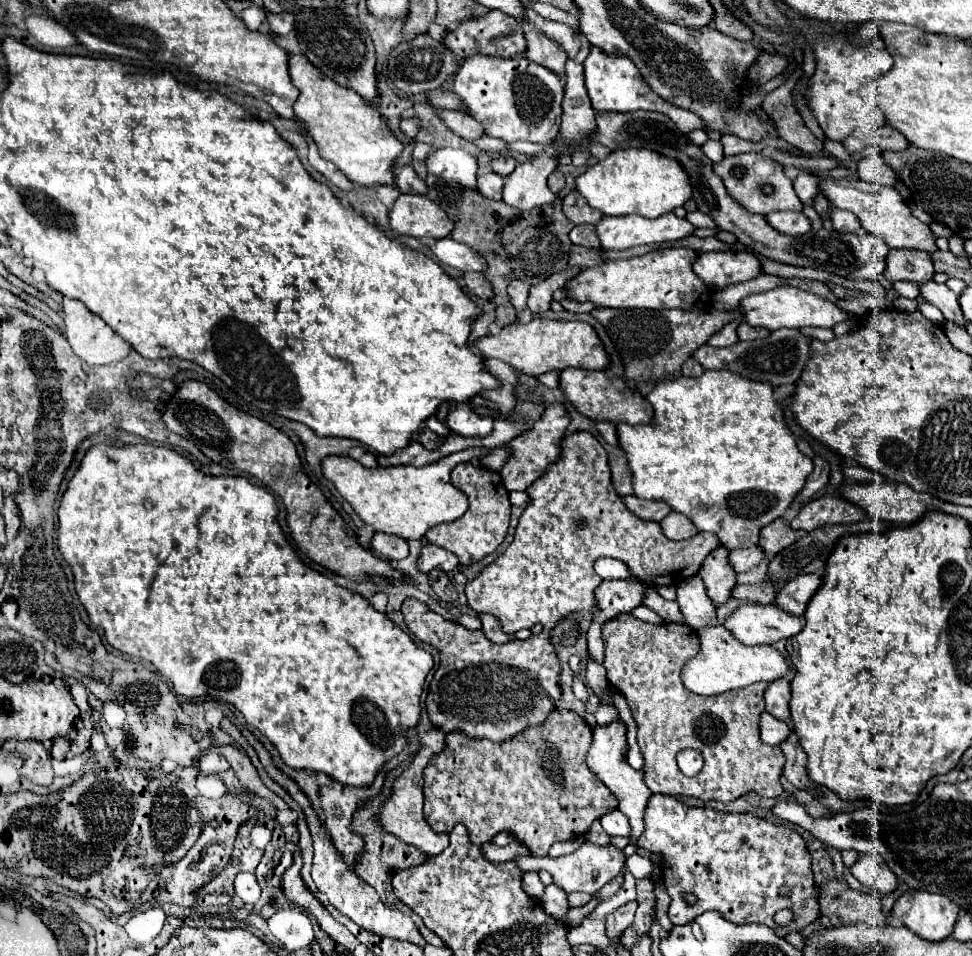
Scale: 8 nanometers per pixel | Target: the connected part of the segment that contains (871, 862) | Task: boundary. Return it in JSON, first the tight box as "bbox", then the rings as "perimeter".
{"bbox":[850,852,898,892],"perimeter":[[[860,852],[858,862],[850,868],[850,872],[854,874],[856,880],[860,880],[862,884],[866,884],[878,892],[892,892],[898,886],[896,876],[892,876],[892,872],[888,872],[888,866],[884,864],[882,856],[878,856],[878,854]]]}

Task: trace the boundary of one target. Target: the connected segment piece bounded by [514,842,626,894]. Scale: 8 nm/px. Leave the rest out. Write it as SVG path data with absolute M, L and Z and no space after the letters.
M584 842L576 852L566 854L566 856L558 856L558 858L535 857L535 856L519 856L514 859L518 867L524 871L540 871L548 870L552 874L552 880L556 886L560 886L566 894L572 892L598 892L604 884L608 884L610 880L614 880L616 876L624 874L624 864L626 864L626 854L616 848L614 844L590 844Z

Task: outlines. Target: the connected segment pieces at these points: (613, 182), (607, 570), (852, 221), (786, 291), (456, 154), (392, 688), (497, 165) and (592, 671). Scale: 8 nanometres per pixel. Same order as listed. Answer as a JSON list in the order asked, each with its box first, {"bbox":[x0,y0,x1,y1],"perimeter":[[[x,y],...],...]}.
[{"bbox":[576,148,692,218],"perimeter":[[[646,148],[610,152],[604,160],[596,162],[576,178],[576,190],[586,198],[592,208],[600,210],[604,216],[640,214],[648,218],[658,218],[682,206],[692,196],[688,176],[684,176],[680,164],[656,152],[648,152]]]},{"bbox":[594,558,632,580],"perimeter":[[[599,558],[594,563],[594,570],[602,580],[628,580],[628,578],[632,578],[630,568],[622,560],[614,558]]]},{"bbox":[832,210,862,234],"perimeter":[[[832,210],[832,224],[838,232],[852,232],[858,234],[862,230],[862,224],[856,220],[856,216],[852,216],[850,212],[844,210]]]},{"bbox":[740,286,846,330],"perimeter":[[[782,286],[774,288],[768,292],[760,294],[750,294],[740,302],[742,318],[750,326],[762,326],[768,330],[778,330],[778,328],[802,328],[802,326],[822,326],[822,328],[832,328],[834,324],[846,320],[846,312],[836,308],[830,300],[824,300],[820,296],[814,296],[810,292],[804,292],[794,286]]]},{"bbox":[424,148,478,188],"perimeter":[[[454,148],[436,150],[424,160],[424,164],[428,174],[434,174],[448,182],[454,180],[460,186],[476,188],[478,162],[476,162],[476,156],[466,154],[464,150],[454,150]]]},{"bbox":[56,444,434,786],"perimeter":[[[94,444],[94,446],[86,452],[86,456],[82,458],[80,468],[78,468],[76,474],[72,476],[72,480],[68,482],[66,492],[62,494],[62,500],[60,500],[60,506],[58,506],[58,530],[56,530],[56,536],[58,536],[58,550],[60,550],[62,558],[66,560],[66,564],[68,564],[68,566],[72,568],[72,572],[74,572],[76,592],[78,592],[78,598],[80,598],[80,602],[84,604],[84,608],[86,608],[86,612],[88,612],[88,618],[90,618],[90,622],[92,622],[94,626],[98,626],[98,628],[102,628],[102,630],[106,632],[106,640],[108,640],[108,644],[110,644],[112,648],[116,648],[120,654],[126,654],[126,656],[130,656],[130,658],[138,658],[138,660],[150,662],[164,678],[168,678],[168,680],[172,682],[174,692],[176,692],[178,696],[186,696],[186,698],[216,698],[216,700],[224,700],[224,702],[234,704],[234,706],[244,714],[246,722],[248,722],[250,726],[258,728],[258,730],[276,746],[276,750],[280,752],[284,764],[288,764],[288,766],[292,766],[292,768],[300,768],[300,770],[324,772],[324,774],[328,774],[330,778],[334,778],[334,780],[338,780],[338,782],[342,782],[342,784],[366,786],[366,784],[370,784],[370,782],[374,780],[374,776],[376,776],[376,772],[380,770],[380,766],[382,766],[386,760],[390,760],[392,756],[396,756],[396,754],[404,748],[406,738],[402,738],[402,736],[404,736],[402,732],[406,732],[408,728],[412,728],[412,726],[418,724],[418,718],[420,718],[420,702],[418,702],[418,700],[420,700],[420,692],[422,692],[426,674],[430,672],[430,668],[432,668],[434,662],[432,662],[432,656],[430,656],[426,650],[418,648],[418,646],[414,644],[414,640],[412,640],[398,624],[394,624],[394,622],[392,622],[390,618],[386,618],[382,612],[374,610],[368,600],[364,600],[364,598],[362,598],[360,594],[356,594],[356,592],[350,592],[350,590],[338,586],[338,584],[336,584],[332,578],[328,578],[326,574],[316,572],[314,568],[306,566],[306,564],[298,558],[298,554],[294,552],[294,548],[286,542],[280,526],[276,524],[276,512],[278,512],[276,500],[274,500],[274,496],[272,496],[266,488],[254,486],[254,484],[252,484],[248,478],[244,478],[244,476],[206,476],[206,474],[202,474],[200,470],[196,470],[192,462],[188,462],[184,456],[180,456],[178,452],[174,452],[174,450],[170,450],[170,448],[162,448],[162,446],[156,446],[156,448],[154,448],[152,444],[128,444],[128,446],[120,446],[120,448],[118,448],[118,446],[108,446],[108,444]]]},{"bbox":[490,154,516,176],"perimeter":[[[500,154],[498,158],[494,158],[494,160],[490,162],[490,166],[492,166],[492,170],[494,170],[496,174],[508,176],[508,174],[516,168],[516,160],[514,160],[512,154]]]},{"bbox":[585,657,613,704],"perimeter":[[[590,657],[587,662],[585,680],[586,684],[598,696],[601,703],[613,704],[611,697],[606,692],[606,687],[608,686],[606,669],[602,664],[594,662]]]}]

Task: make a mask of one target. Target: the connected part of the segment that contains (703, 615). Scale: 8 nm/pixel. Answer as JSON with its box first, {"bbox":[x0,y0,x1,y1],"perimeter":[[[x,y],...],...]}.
{"bbox":[676,576,718,630],"perimeter":[[[692,576],[686,584],[678,586],[676,602],[680,604],[680,610],[682,610],[688,626],[698,630],[704,626],[718,624],[716,608],[710,604],[704,582],[700,580],[700,576]]]}

